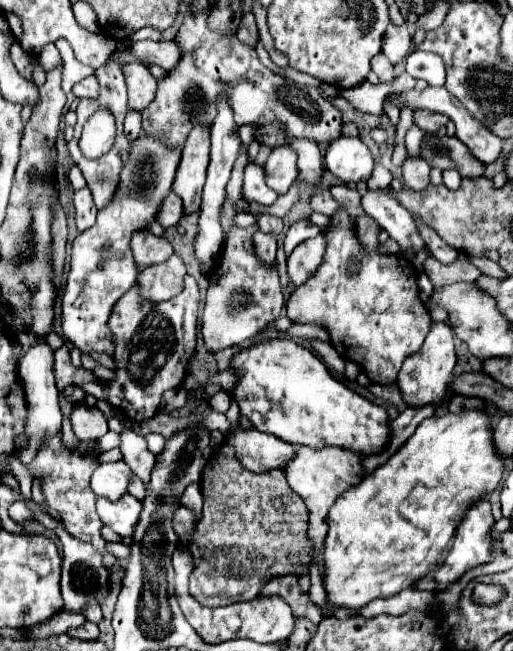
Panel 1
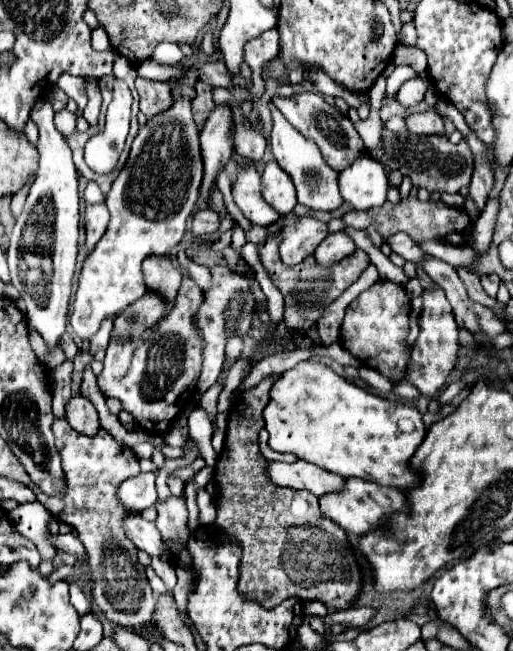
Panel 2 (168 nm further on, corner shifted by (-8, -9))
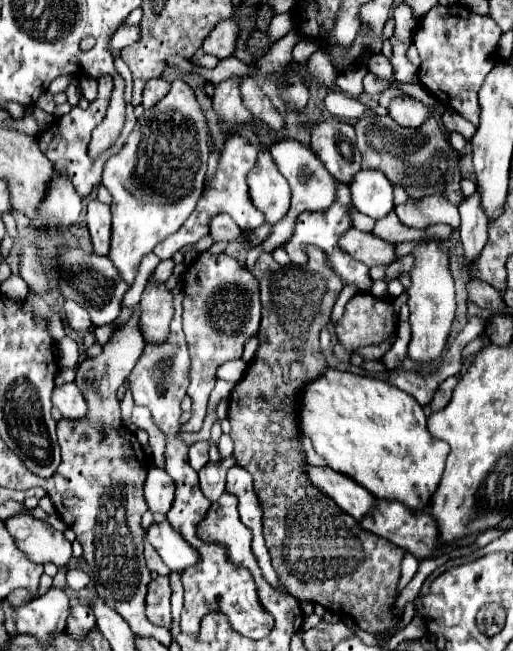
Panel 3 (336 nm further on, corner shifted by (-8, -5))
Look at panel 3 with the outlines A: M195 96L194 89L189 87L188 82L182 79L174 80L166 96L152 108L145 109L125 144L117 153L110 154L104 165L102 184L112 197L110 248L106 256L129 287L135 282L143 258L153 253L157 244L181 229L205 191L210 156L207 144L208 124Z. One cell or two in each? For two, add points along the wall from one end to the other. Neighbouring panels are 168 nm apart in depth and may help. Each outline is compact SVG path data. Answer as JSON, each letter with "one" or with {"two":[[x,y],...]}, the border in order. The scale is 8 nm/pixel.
{"A":"one"}

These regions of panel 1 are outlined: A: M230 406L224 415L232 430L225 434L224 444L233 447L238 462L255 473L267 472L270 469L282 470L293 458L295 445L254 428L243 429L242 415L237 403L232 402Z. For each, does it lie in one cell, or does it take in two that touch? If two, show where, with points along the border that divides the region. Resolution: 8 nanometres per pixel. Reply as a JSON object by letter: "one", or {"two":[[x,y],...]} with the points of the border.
{"A":"one"}

